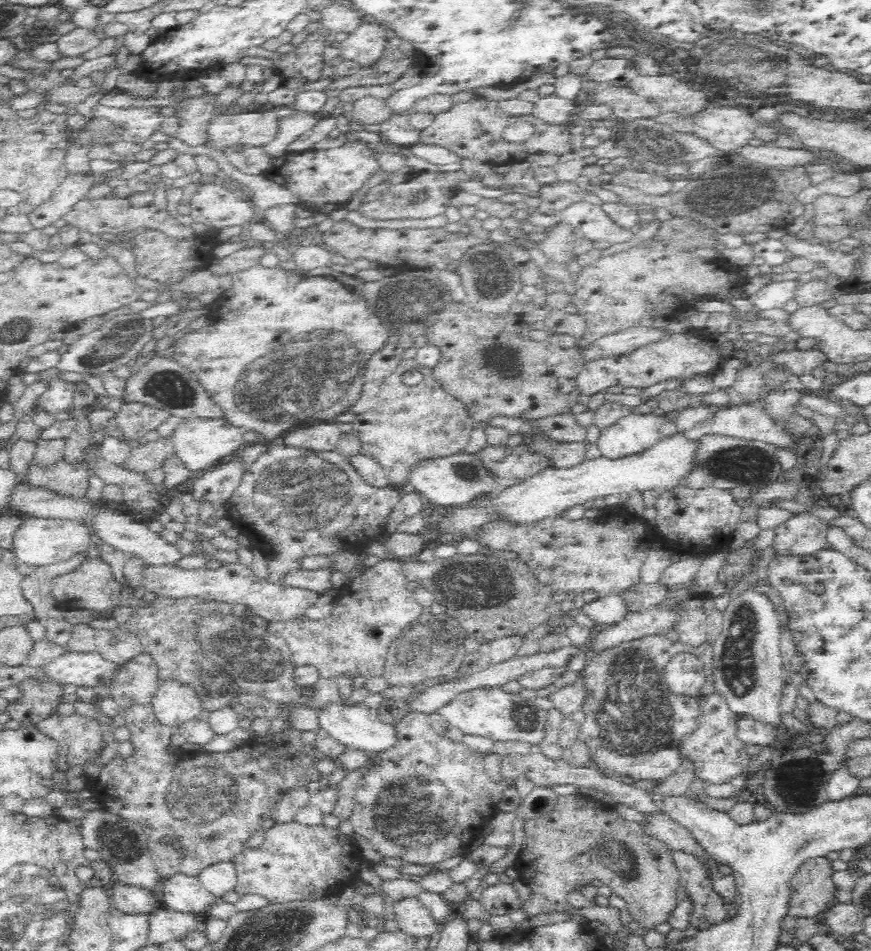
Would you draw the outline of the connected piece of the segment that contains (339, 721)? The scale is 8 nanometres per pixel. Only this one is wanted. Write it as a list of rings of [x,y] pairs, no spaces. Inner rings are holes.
[[[370,691],[359,704],[349,703],[342,705],[335,703],[329,705],[326,709],[321,710],[319,714],[320,725],[322,728],[329,730],[330,734],[338,740],[347,751],[363,751],[365,754],[382,755],[388,750],[398,745],[399,739],[397,726],[383,722],[379,718],[379,708],[383,702],[382,692]]]

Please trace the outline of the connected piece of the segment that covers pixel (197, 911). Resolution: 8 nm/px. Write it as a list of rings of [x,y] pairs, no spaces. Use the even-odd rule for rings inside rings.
[[[174,874],[162,878],[162,907],[176,912],[204,916],[212,902],[213,894],[202,885],[199,877],[188,874]]]

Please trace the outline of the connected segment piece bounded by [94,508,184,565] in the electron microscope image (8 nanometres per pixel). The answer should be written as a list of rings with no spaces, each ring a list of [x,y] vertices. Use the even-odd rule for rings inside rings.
[[[102,508],[98,510],[94,521],[106,544],[118,548],[127,557],[139,558],[144,565],[178,565],[184,556],[176,545],[167,543],[157,532],[150,530],[147,523],[134,520],[127,512],[116,514]]]

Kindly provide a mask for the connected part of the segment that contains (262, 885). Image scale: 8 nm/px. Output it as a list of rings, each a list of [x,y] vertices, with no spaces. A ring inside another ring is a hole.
[[[296,822],[278,824],[264,832],[263,843],[256,848],[246,846],[233,859],[237,871],[236,892],[256,893],[268,903],[287,903],[338,896],[358,878],[358,863],[363,860],[356,846],[338,828],[325,825],[306,826]]]

